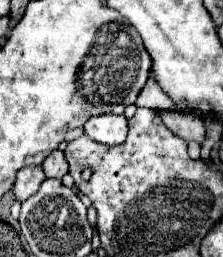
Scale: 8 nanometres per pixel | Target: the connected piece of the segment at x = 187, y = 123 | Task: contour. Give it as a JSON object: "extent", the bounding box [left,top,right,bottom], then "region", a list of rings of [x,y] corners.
{"extent":[159,110,206,144],"region":[[[170,110],[159,112],[165,126],[177,134],[179,138],[187,140],[187,142],[195,141],[197,144],[203,144],[206,129],[203,121],[192,114],[179,114]]]}

